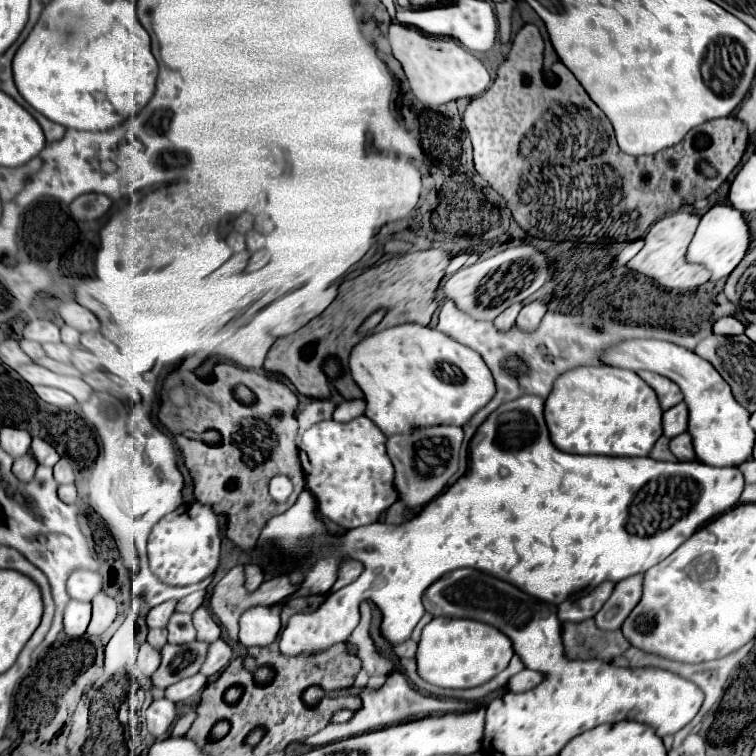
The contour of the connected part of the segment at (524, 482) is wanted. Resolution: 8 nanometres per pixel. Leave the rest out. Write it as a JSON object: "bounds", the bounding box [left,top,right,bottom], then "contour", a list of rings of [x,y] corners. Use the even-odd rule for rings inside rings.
{"bounds":[255,395,745,656],"contour":[[[529,395],[509,401],[501,405],[501,409],[493,411],[479,427],[483,439],[469,455],[471,461],[467,473],[401,525],[371,523],[349,529],[341,535],[329,535],[325,523],[317,515],[315,497],[307,489],[299,493],[295,505],[283,515],[271,517],[261,529],[255,549],[261,557],[269,557],[279,571],[305,573],[301,585],[291,597],[329,591],[343,559],[357,559],[365,565],[365,573],[361,573],[355,583],[343,587],[343,591],[331,593],[315,613],[296,614],[289,619],[279,639],[280,651],[287,656],[312,655],[335,643],[345,643],[349,633],[359,623],[359,603],[367,599],[381,609],[381,633],[385,639],[389,643],[403,643],[411,637],[413,627],[425,613],[421,595],[427,585],[443,573],[459,567],[473,567],[489,573],[515,585],[531,597],[537,597],[539,601],[557,605],[589,585],[599,585],[603,581],[617,583],[647,571],[671,555],[703,523],[739,503],[745,481],[737,467],[721,469],[697,461],[667,463],[651,457],[575,457],[561,453],[549,441],[549,431],[543,419],[543,403],[545,399]],[[311,559],[315,559],[315,563],[309,567]]]}

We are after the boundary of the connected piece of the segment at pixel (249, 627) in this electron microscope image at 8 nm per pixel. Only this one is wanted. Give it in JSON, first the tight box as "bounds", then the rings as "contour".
{"bounds":[239,603,281,647],"contour":[[[281,603],[255,605],[249,611],[245,611],[239,621],[241,625],[239,641],[245,647],[271,645],[275,635],[279,633],[279,613],[281,613]]]}

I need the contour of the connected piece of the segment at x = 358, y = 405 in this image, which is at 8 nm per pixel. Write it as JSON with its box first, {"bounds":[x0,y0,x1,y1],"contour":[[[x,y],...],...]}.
{"bounds":[333,399,365,423],"contour":[[[349,399],[349,401],[343,401],[335,413],[333,413],[333,419],[339,421],[339,423],[347,423],[347,421],[353,421],[357,417],[361,417],[365,413],[365,399]]]}

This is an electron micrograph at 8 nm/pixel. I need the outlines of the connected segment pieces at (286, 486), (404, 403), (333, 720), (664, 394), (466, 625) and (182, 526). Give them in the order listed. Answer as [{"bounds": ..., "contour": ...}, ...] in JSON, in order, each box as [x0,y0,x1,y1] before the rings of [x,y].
[{"bounds":[269,475,293,501],"contour":[[[277,475],[269,481],[269,495],[273,497],[273,501],[281,501],[281,499],[287,499],[291,495],[293,487],[291,487],[291,481],[285,477],[285,475]]]},{"bounds":[351,323,495,435],"contour":[[[417,323],[395,325],[365,337],[351,353],[351,373],[369,403],[365,415],[385,435],[431,425],[461,427],[495,395],[493,375],[477,351]]]},{"bounds":[329,709,357,725],"contour":[[[337,709],[337,711],[329,717],[329,725],[347,723],[347,721],[351,721],[351,719],[355,717],[355,713],[357,713],[357,711],[353,711],[353,709]]]},{"bounds":[637,371,681,409],"contour":[[[637,371],[637,375],[655,391],[661,409],[669,409],[669,407],[673,407],[673,405],[677,405],[681,401],[679,389],[667,377],[661,377],[661,375],[649,373],[649,371]]]},{"bounds":[417,619,513,689],"contour":[[[433,619],[423,627],[417,647],[417,673],[431,685],[445,689],[471,689],[503,671],[513,657],[511,639],[489,623],[475,619]]]},{"bounds":[147,501,221,585],"contour":[[[193,501],[183,503],[153,527],[147,541],[147,557],[151,571],[159,577],[159,581],[169,585],[191,585],[215,573],[219,565],[219,545],[221,531],[217,515],[209,505]]]}]

